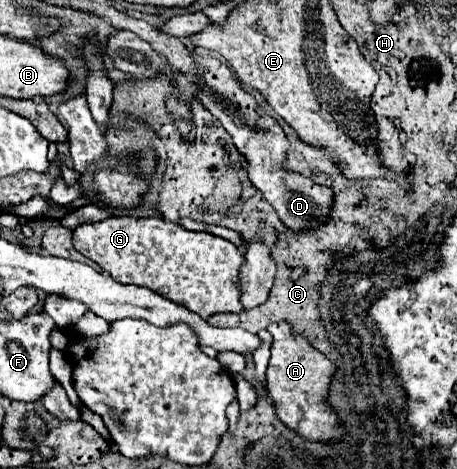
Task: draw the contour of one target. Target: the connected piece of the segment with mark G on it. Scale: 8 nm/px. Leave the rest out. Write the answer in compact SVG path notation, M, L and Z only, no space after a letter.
M108 218L102 222L84 222L74 230L74 248L82 252L86 258L94 260L102 270L106 270L120 284L136 284L150 288L162 298L176 302L192 312L196 312L202 320L208 320L212 314L220 312L242 312L244 306L240 302L240 266L246 262L240 250L210 232L190 232L174 222L160 222L160 218Z

